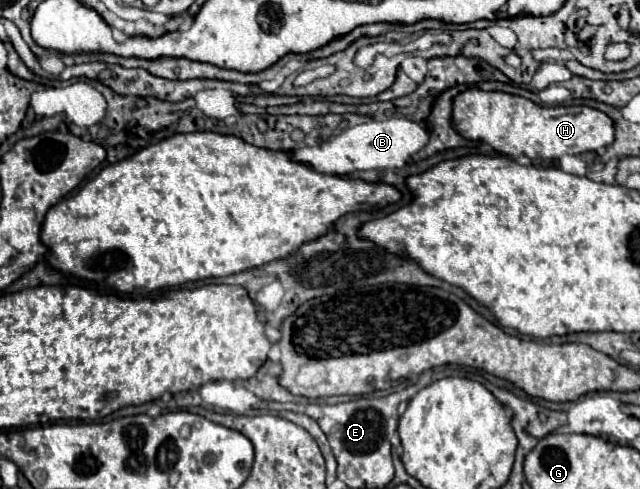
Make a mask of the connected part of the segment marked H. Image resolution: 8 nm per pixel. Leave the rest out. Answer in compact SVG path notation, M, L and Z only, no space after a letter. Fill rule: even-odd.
M477 86L459 92L453 98L451 122L455 132L467 140L489 144L493 150L517 160L521 154L527 158L559 160L565 154L583 154L589 150L601 150L615 140L611 118L589 106L539 106L529 98L485 92Z

